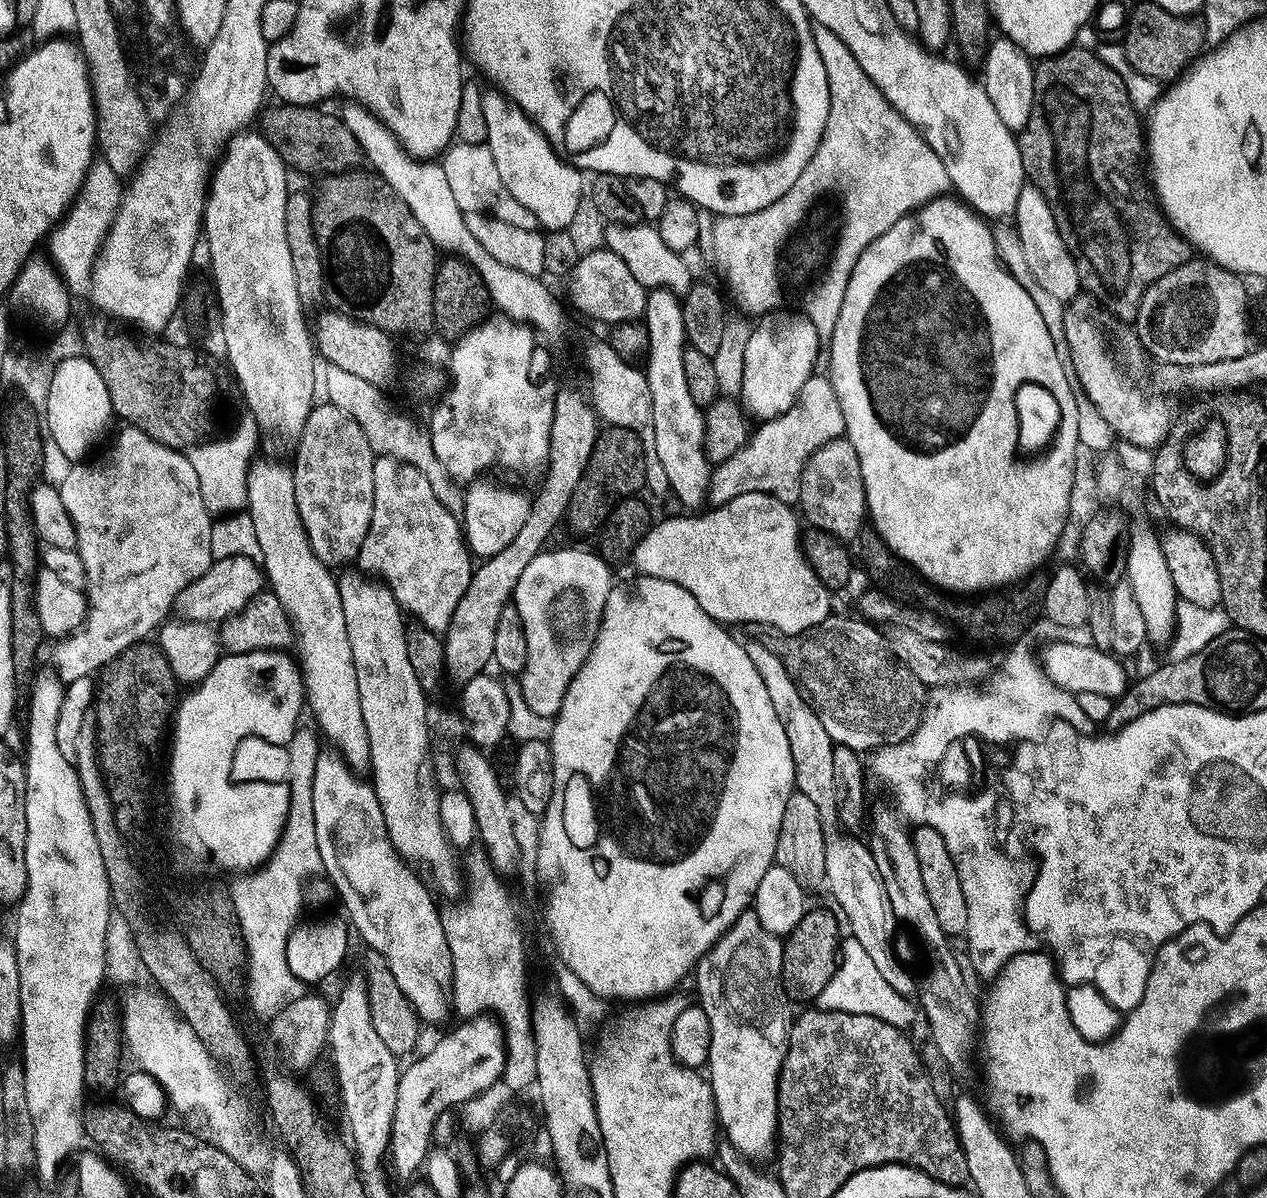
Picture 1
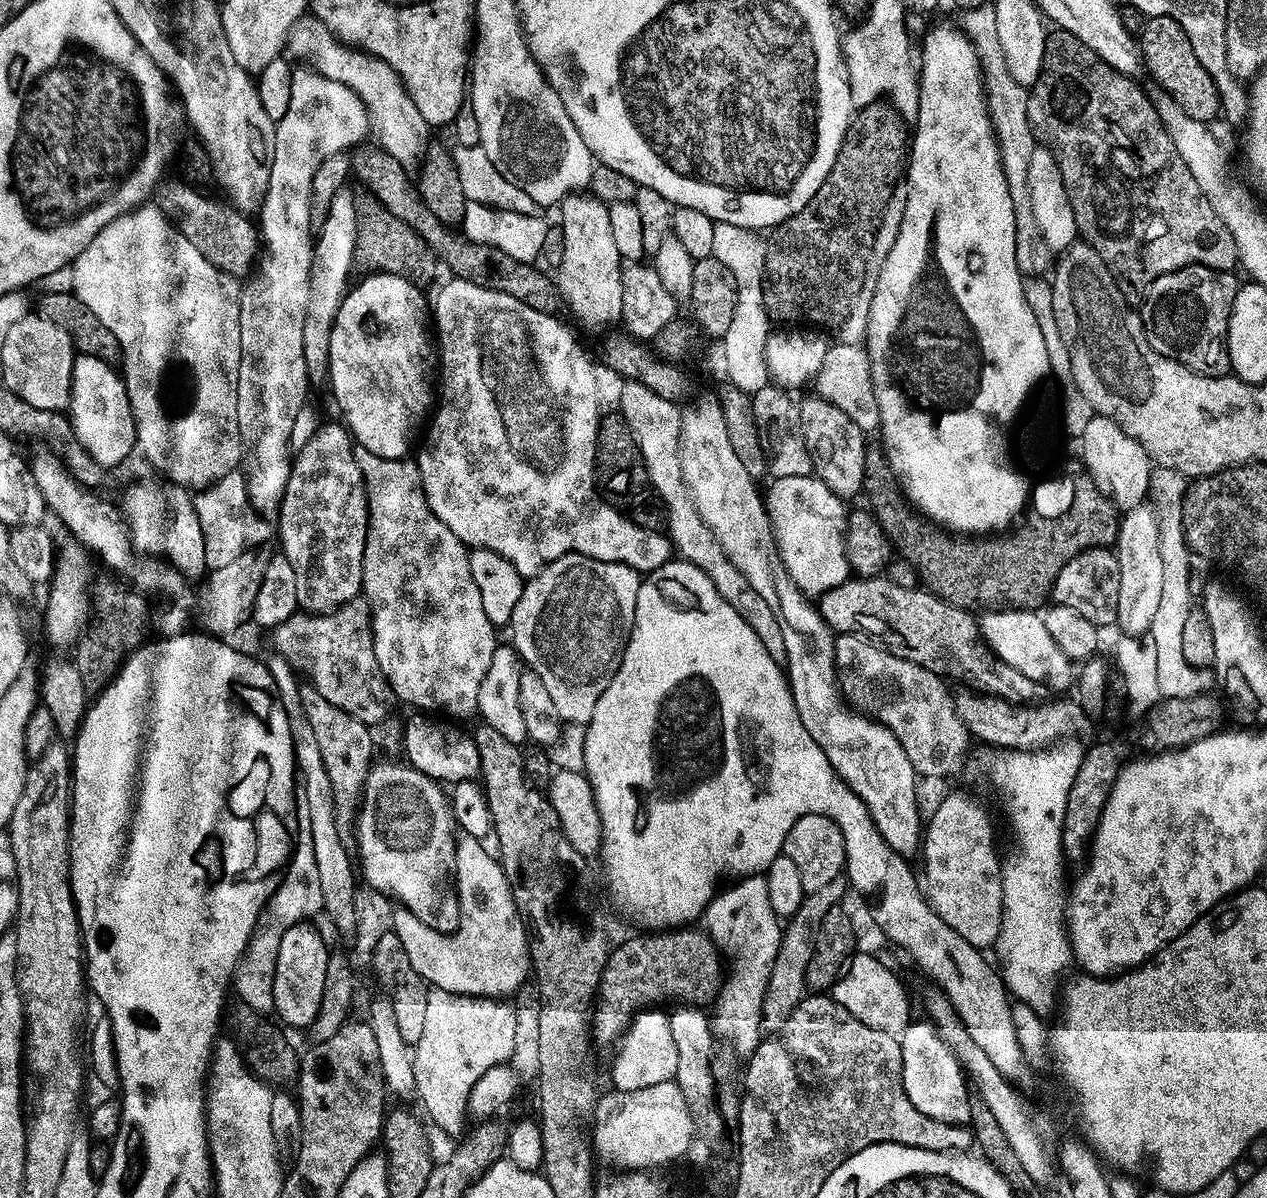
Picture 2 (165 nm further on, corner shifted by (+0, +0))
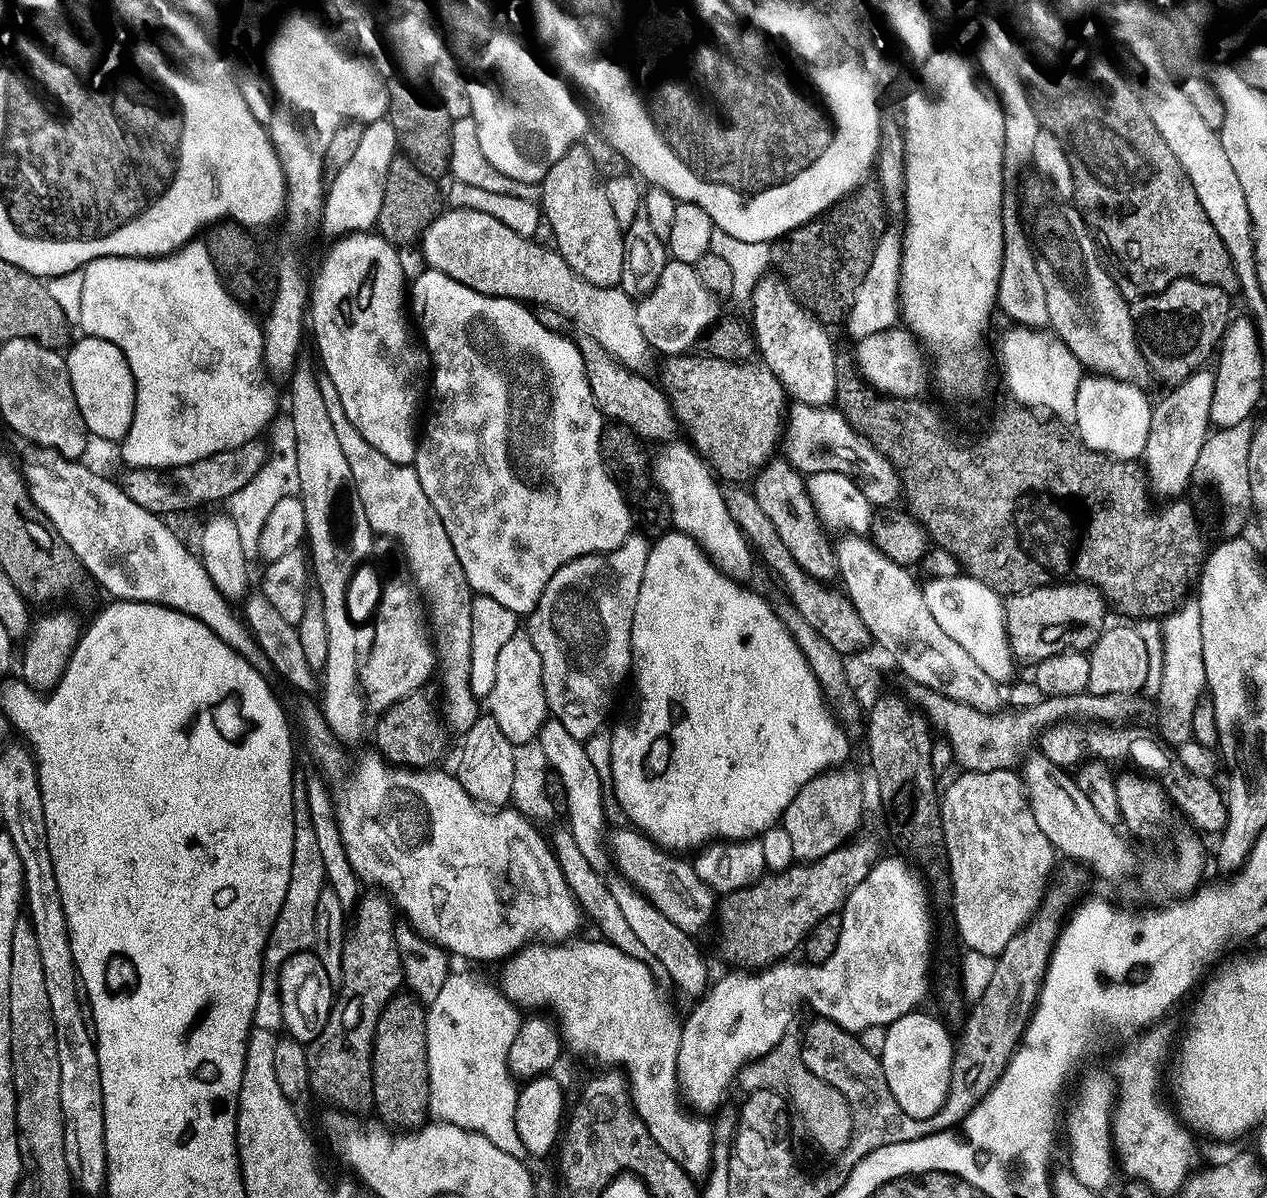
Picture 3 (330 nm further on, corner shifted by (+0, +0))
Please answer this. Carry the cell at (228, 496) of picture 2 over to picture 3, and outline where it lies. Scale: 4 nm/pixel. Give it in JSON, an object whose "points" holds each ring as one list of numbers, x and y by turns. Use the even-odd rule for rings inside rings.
{"points":[[286,414,275,417,269,425,269,434,268,448,271,456,265,461,262,470,226,502,227,515,238,528,238,534,243,544,242,552,249,560,255,559,259,555,256,544,259,542,259,534,272,507,282,497,297,495,301,486,298,477,297,442,294,440,294,424,291,417]]}

